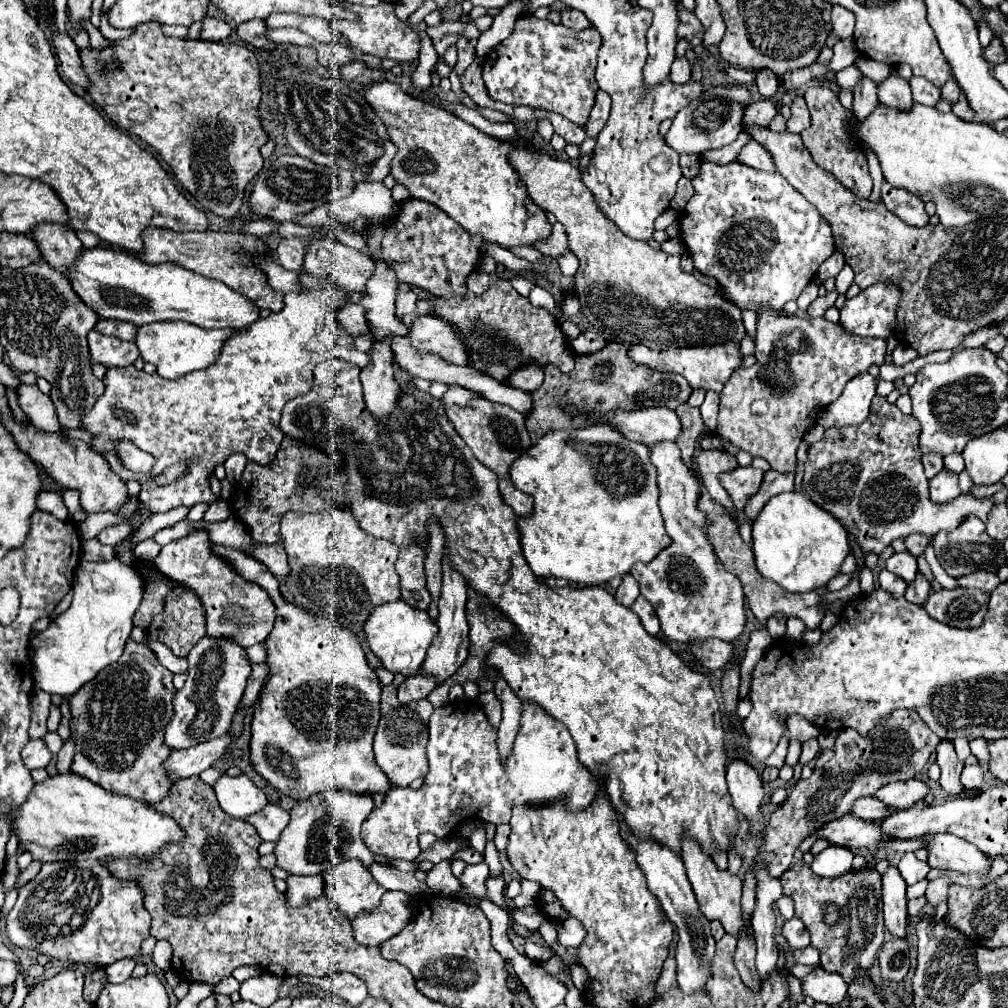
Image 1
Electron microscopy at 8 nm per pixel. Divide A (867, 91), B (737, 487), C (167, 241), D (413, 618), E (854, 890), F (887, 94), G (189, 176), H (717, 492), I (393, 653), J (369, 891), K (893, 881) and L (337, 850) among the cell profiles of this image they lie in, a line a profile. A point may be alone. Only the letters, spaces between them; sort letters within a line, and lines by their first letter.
A
B
C
D I
E
F
G
H
J
K
L

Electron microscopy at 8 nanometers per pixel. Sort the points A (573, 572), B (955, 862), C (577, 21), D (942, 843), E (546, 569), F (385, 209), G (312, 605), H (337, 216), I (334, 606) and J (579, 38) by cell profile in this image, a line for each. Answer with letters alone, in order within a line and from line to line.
A E
B D
C
F H
G I
J

